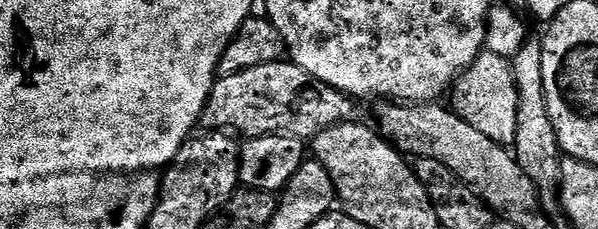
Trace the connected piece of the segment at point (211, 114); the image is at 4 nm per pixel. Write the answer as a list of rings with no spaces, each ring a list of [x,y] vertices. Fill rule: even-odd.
[[[278,62],[221,76],[205,104],[200,127],[242,132],[245,138],[284,134],[309,142],[331,126],[356,121],[357,104],[354,97],[327,86],[327,82],[319,82],[319,78],[307,74],[298,64]]]

